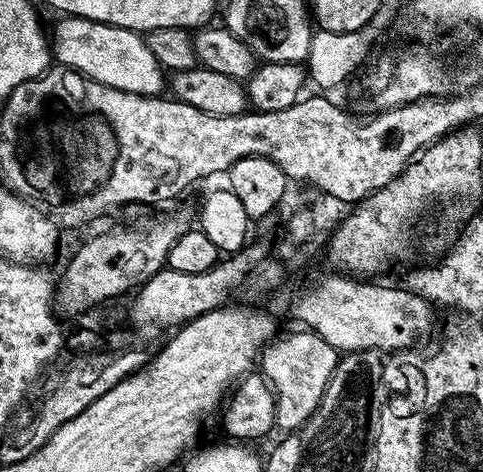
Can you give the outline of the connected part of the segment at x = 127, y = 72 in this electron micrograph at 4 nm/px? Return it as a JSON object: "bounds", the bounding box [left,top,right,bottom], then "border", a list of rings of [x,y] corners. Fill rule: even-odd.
{"bounds":[53,17,165,96],"border":[[[63,17],[53,31],[53,55],[67,67],[88,75],[88,80],[134,95],[162,96],[165,91],[165,69],[149,53],[146,38],[140,32],[92,19]]]}

